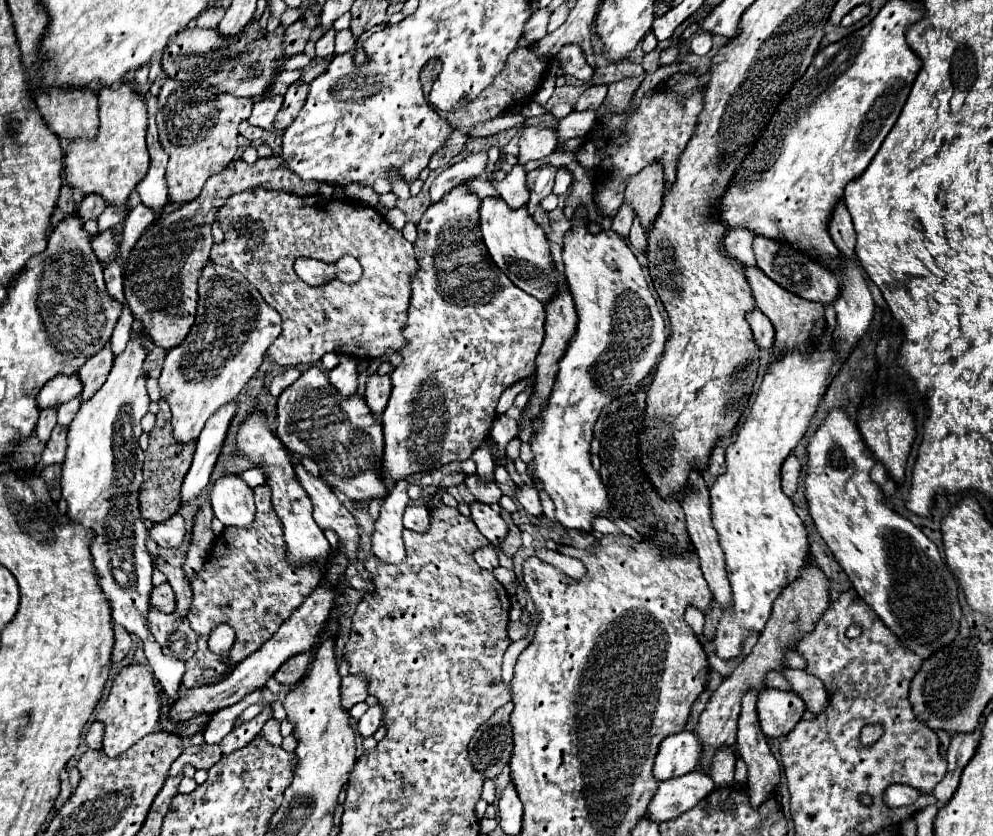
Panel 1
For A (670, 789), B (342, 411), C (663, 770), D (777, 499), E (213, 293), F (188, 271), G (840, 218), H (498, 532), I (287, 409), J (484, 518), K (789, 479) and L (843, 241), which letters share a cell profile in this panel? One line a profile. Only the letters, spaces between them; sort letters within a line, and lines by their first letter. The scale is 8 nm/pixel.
A
B I
C
D
E
F
G L
H J
K

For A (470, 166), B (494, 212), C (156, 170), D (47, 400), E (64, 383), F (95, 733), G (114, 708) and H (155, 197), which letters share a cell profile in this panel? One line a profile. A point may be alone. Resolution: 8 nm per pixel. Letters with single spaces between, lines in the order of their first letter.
A
B
C H
D E
F
G

